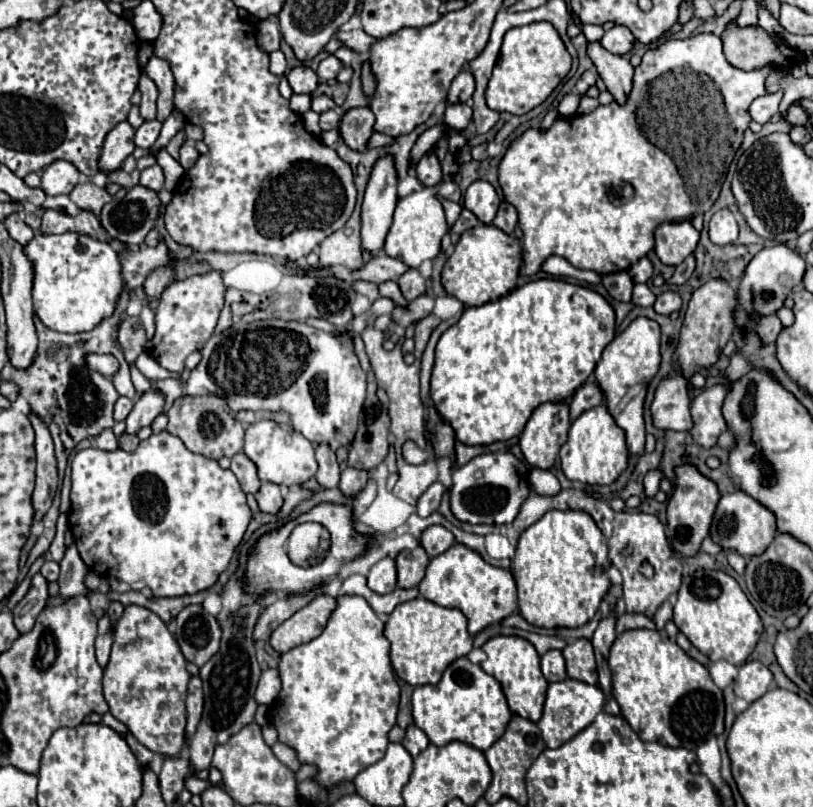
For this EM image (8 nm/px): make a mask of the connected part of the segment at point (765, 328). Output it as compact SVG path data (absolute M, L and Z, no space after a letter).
M775 316L775 318L761 318L761 320L755 324L755 330L757 330L757 334L759 334L765 342L773 342L773 340L777 340L779 332L783 330L783 326L781 326L781 322L779 322L777 316Z

